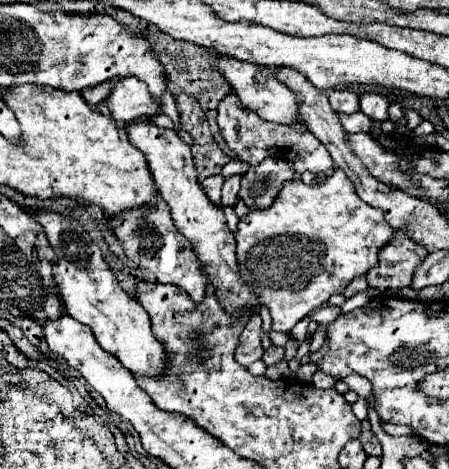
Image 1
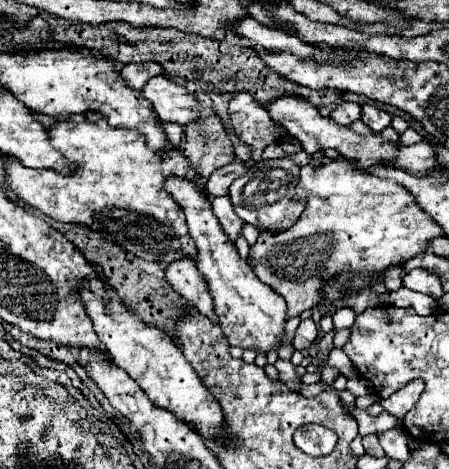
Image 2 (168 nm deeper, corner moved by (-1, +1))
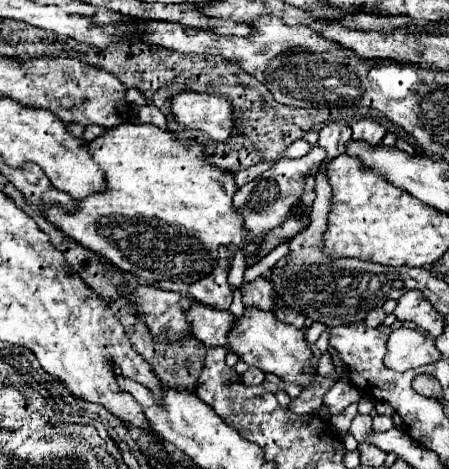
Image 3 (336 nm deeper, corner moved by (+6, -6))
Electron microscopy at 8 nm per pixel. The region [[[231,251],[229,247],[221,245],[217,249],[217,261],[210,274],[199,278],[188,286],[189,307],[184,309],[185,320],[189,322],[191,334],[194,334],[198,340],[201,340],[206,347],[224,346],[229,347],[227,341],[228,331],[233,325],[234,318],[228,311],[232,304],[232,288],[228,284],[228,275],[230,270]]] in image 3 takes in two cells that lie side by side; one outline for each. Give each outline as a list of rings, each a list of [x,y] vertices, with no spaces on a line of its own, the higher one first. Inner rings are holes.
[[[221,245],[217,249],[217,261],[210,274],[199,278],[188,286],[190,300],[210,304],[214,308],[229,310],[232,304],[232,288],[228,284],[231,251],[229,247]]]
[[[190,300],[188,309],[184,309],[183,313],[185,320],[189,322],[191,334],[201,340],[206,347],[229,347],[227,335],[234,321],[229,311]]]

